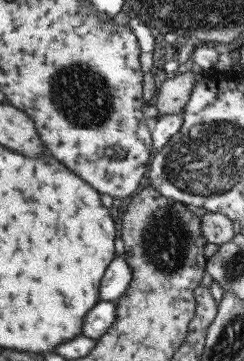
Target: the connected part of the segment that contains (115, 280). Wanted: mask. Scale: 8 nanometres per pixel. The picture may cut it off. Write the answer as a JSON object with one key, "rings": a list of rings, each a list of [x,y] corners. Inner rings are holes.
{"rings":[[[114,256],[99,279],[99,300],[116,301],[131,281],[131,269],[123,256]]]}

